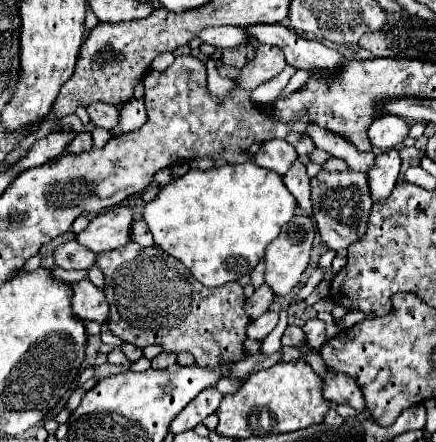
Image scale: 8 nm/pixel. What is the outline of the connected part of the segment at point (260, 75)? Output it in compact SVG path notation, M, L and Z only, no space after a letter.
M259 45L255 59L251 63L247 63L245 69L241 69L241 77L235 83L241 89L253 91L261 83L279 75L285 69L285 65L287 65L287 61L285 61L285 55L281 55L279 47Z

